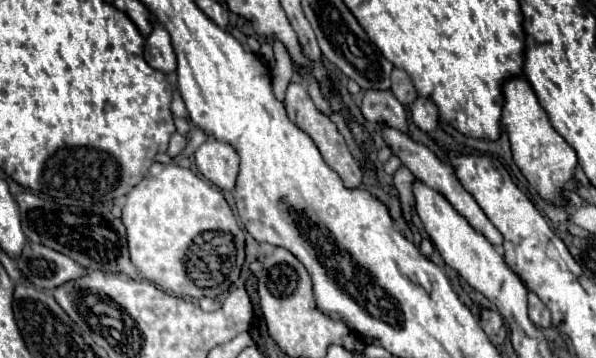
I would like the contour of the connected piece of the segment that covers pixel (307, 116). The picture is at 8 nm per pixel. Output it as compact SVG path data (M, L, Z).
M289 83L287 93L285 93L285 107L287 107L289 119L313 139L313 143L317 145L317 149L319 149L319 153L323 155L325 163L343 179L343 185L345 185L347 189L357 189L357 187L361 185L363 171L361 171L359 163L353 159L353 155L349 153L343 135L337 131L337 125L313 105L313 101L311 101L311 97L309 97L305 85L301 85L301 83Z

